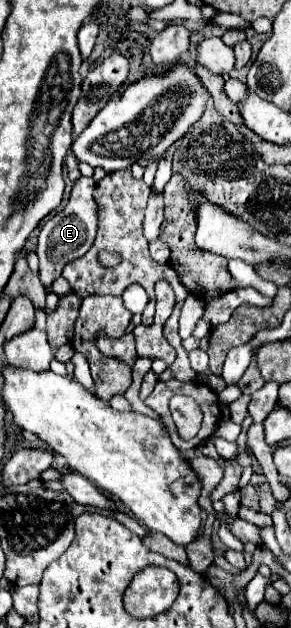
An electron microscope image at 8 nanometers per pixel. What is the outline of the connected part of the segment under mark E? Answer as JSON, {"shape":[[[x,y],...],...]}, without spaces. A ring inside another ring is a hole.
{"shape":[[[80,177],[74,187],[68,205],[56,213],[50,221],[44,223],[40,235],[38,235],[38,259],[40,259],[40,281],[48,289],[60,275],[66,263],[82,257],[94,243],[96,237],[96,219],[98,219],[98,207],[92,199],[94,193],[94,179],[92,177]]]}

